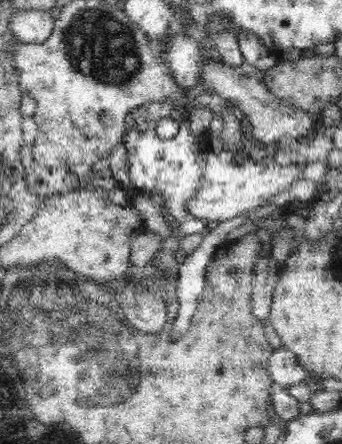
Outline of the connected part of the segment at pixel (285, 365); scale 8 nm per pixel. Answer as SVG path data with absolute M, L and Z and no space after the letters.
M276 349L270 357L268 366L273 381L282 389L293 387L294 385L310 382L311 375L300 363L292 351L288 349Z

